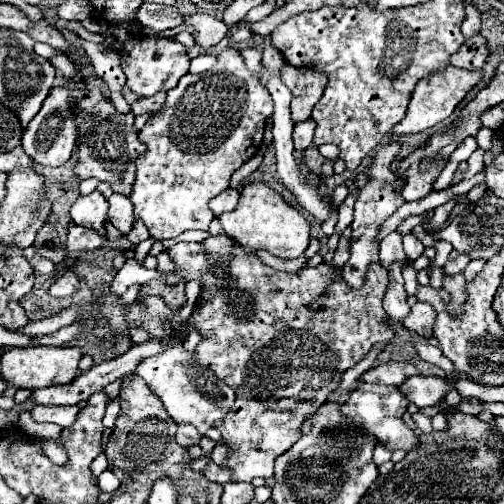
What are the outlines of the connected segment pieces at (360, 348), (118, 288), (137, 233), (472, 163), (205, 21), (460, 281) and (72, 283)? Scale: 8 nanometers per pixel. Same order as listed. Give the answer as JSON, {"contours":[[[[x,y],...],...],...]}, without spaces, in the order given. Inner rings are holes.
{"contours":[[[[178,242],[166,252],[174,258],[174,266],[178,266],[178,278],[184,282],[200,280],[202,284],[200,298],[190,318],[192,328],[202,336],[196,358],[236,392],[234,408],[228,410],[226,418],[214,424],[220,430],[220,442],[230,450],[222,466],[232,470],[232,482],[252,482],[252,478],[258,476],[270,478],[274,474],[274,460],[302,436],[302,422],[328,400],[328,394],[338,388],[342,374],[360,362],[372,344],[392,340],[394,330],[382,308],[388,272],[382,264],[370,266],[364,286],[354,290],[346,286],[340,272],[326,262],[316,268],[304,268],[298,274],[278,272],[238,244],[230,252],[230,258],[218,266],[210,266],[200,244]],[[320,296],[326,296],[324,306],[318,312],[310,310],[310,304]],[[300,402],[312,402],[316,406],[302,408],[298,406]]],[[[126,262],[116,274],[116,278],[114,278],[112,286],[110,286],[110,294],[120,296],[120,294],[126,292],[128,286],[146,284],[146,282],[150,282],[154,278],[158,278],[158,270],[148,270],[144,266],[138,266],[136,262]]],[[[134,218],[134,226],[132,226],[132,230],[128,232],[128,240],[132,242],[132,244],[140,244],[142,240],[146,240],[150,236],[150,232],[146,230],[146,226],[144,226],[144,222],[140,220],[140,218]]],[[[478,148],[470,158],[468,158],[468,172],[466,178],[472,178],[474,174],[478,174],[484,168],[484,150]]],[[[194,14],[188,16],[184,20],[184,26],[190,26],[198,32],[196,36],[196,44],[200,44],[202,48],[212,48],[216,46],[228,32],[228,26],[222,20],[216,20],[208,14]]],[[[454,274],[454,276],[444,276],[444,282],[442,282],[442,288],[446,292],[452,294],[452,300],[450,304],[446,304],[446,310],[452,314],[452,316],[460,316],[462,314],[462,308],[464,308],[464,302],[466,302],[466,280],[464,280],[464,274]]],[[[66,270],[62,274],[62,278],[58,278],[52,288],[50,288],[50,296],[56,296],[56,298],[66,298],[66,296],[72,296],[78,288],[78,276],[72,272],[72,270]]]]}

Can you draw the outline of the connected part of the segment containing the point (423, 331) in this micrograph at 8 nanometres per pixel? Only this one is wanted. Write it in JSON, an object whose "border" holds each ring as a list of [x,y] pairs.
{"border":[[[416,302],[410,308],[410,314],[404,318],[404,326],[412,332],[416,332],[420,338],[432,336],[432,326],[434,326],[434,310],[426,302]]]}

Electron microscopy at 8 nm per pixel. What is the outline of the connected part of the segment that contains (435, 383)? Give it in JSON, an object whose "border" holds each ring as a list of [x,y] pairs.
{"border":[[[414,376],[414,378],[408,378],[404,384],[400,384],[400,388],[402,388],[402,394],[406,394],[406,398],[412,404],[416,404],[418,408],[424,408],[424,406],[440,404],[452,386],[446,382],[446,378]]]}

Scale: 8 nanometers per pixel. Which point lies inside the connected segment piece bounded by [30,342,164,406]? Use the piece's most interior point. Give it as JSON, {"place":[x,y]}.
{"place":[101,374]}

